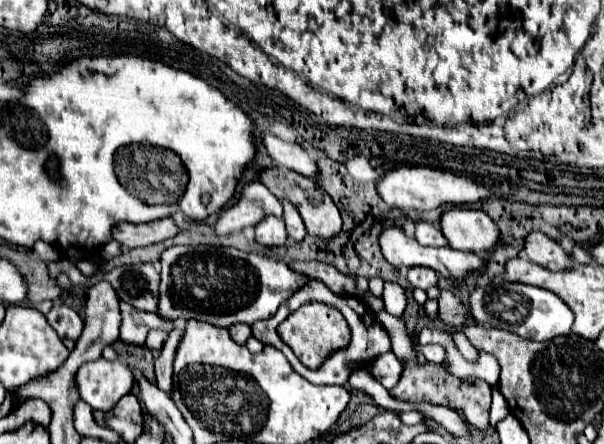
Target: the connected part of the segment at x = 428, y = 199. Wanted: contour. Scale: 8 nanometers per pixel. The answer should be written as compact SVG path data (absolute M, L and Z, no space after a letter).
M403 165L403 168L395 168L385 172L383 178L377 182L377 194L387 206L395 208L413 208L413 210L433 210L441 204L475 204L485 198L493 198L493 194L485 188L473 182L465 176L455 176L451 172L433 170L426 166Z

